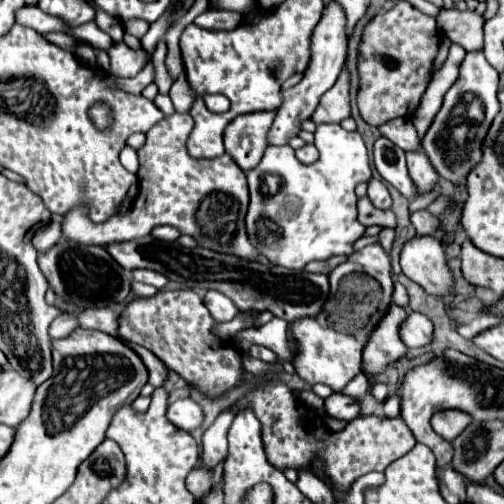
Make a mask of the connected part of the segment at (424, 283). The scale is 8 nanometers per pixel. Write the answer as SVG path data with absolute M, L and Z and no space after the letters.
M414 237L404 243L402 255L400 255L400 265L406 277L410 277L414 283L418 283L428 295L444 299L454 291L454 275L448 267L446 253L442 247L442 241L436 237Z

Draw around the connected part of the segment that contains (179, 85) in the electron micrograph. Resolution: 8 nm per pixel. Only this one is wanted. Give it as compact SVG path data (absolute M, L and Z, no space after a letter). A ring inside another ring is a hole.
M180 73L176 77L174 89L170 89L168 95L170 95L170 99L172 99L172 103L174 103L174 107L176 107L178 113L188 113L190 107L192 107L192 103L194 103L194 99L196 99L196 93L192 91L192 87L190 87L190 83L188 83L188 79L186 79L184 73Z

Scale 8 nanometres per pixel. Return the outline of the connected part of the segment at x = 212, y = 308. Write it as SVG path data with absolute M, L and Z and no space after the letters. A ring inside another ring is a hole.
M208 291L204 297L204 305L212 313L212 317L220 323L232 321L238 315L238 307L234 305L234 301L226 295L220 295L220 291Z

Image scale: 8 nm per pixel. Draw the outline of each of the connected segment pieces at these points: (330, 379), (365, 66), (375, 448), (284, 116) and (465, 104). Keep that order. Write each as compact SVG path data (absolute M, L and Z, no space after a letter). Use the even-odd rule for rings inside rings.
M380 243L368 245L348 257L346 263L338 265L330 275L330 297L324 309L316 317L300 317L290 323L292 339L296 341L298 353L294 359L296 373L310 385L324 383L336 393L342 391L360 371L362 371L362 349L378 325L376 321L386 315L392 303L392 265L390 255L380 247ZM380 301L384 309L380 311ZM358 339L358 341L348 341Z
M400 1L390 11L378 13L366 25L358 57L358 107L366 123L378 127L390 119L414 115L430 81L440 37L436 19L424 15L408 1Z
M282 381L256 383L240 401L236 401L234 407L234 413L252 409L254 415L260 419L264 453L272 467L280 471L305 469L315 474L312 463L316 459L322 459L327 478L340 491L347 491L356 479L367 473L384 472L392 461L400 459L416 445L412 431L402 419L384 419L378 415L354 419L344 431L330 433L322 419L318 419L312 409L296 399L290 387Z
M330 3L322 19L312 35L312 63L308 65L308 71L304 73L302 81L294 85L292 89L286 89L282 93L282 105L276 111L276 119L268 131L268 145L288 145L292 137L296 137L302 129L302 123L312 117L312 113L318 107L320 97L336 83L340 67L346 59L346 39L344 39L344 11L336 7L336 3Z
M466 53L458 81L444 95L442 109L436 113L430 129L422 137L422 149L444 181L452 185L466 185L470 169L482 161L482 143L486 139L494 115L500 109L496 91L498 73L492 71L492 65L484 59L484 53Z

